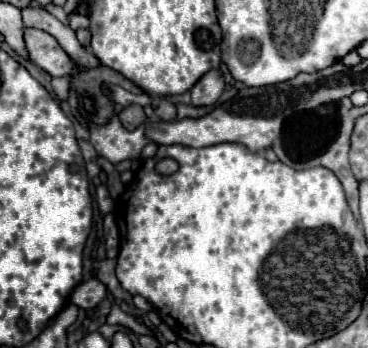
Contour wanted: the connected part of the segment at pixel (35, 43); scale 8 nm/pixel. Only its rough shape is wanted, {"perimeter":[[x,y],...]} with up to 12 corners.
{"perimeter":[[25,28],[29,60],[49,76],[75,72],[57,40]]}

